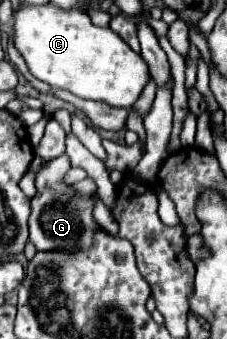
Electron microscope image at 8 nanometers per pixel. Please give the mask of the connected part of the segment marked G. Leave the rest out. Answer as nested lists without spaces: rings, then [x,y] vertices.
[[[60,155],[52,161],[46,161],[42,169],[36,173],[36,197],[32,199],[32,215],[28,219],[30,225],[30,241],[36,251],[88,251],[94,241],[94,233],[98,223],[92,215],[94,199],[90,195],[78,195],[70,185],[64,183],[64,175],[70,169],[68,155]]]

